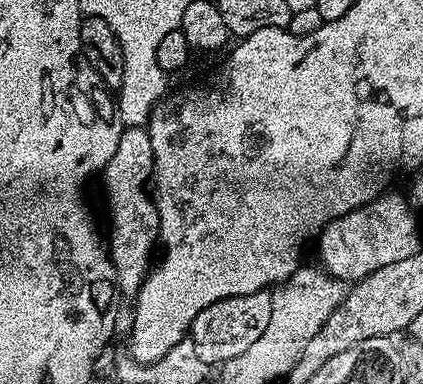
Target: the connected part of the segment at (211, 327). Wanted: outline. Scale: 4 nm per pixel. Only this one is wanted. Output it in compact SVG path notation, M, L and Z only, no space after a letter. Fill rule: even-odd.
M263 290L256 294L244 294L243 296L229 296L220 302L212 302L190 324L188 333L188 344L196 358L207 366L225 365L228 360L235 360L240 354L264 334L268 326L268 317L272 315L272 295Z

